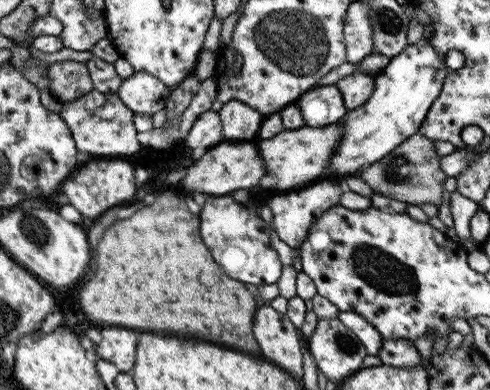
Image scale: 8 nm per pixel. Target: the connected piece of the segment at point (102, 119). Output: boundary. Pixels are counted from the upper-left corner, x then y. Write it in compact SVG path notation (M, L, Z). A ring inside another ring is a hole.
M90 90L77 100L62 102L60 115L71 131L76 149L91 156L115 158L121 154L135 154L143 146L137 138L134 112L125 106L118 93L103 94Z

